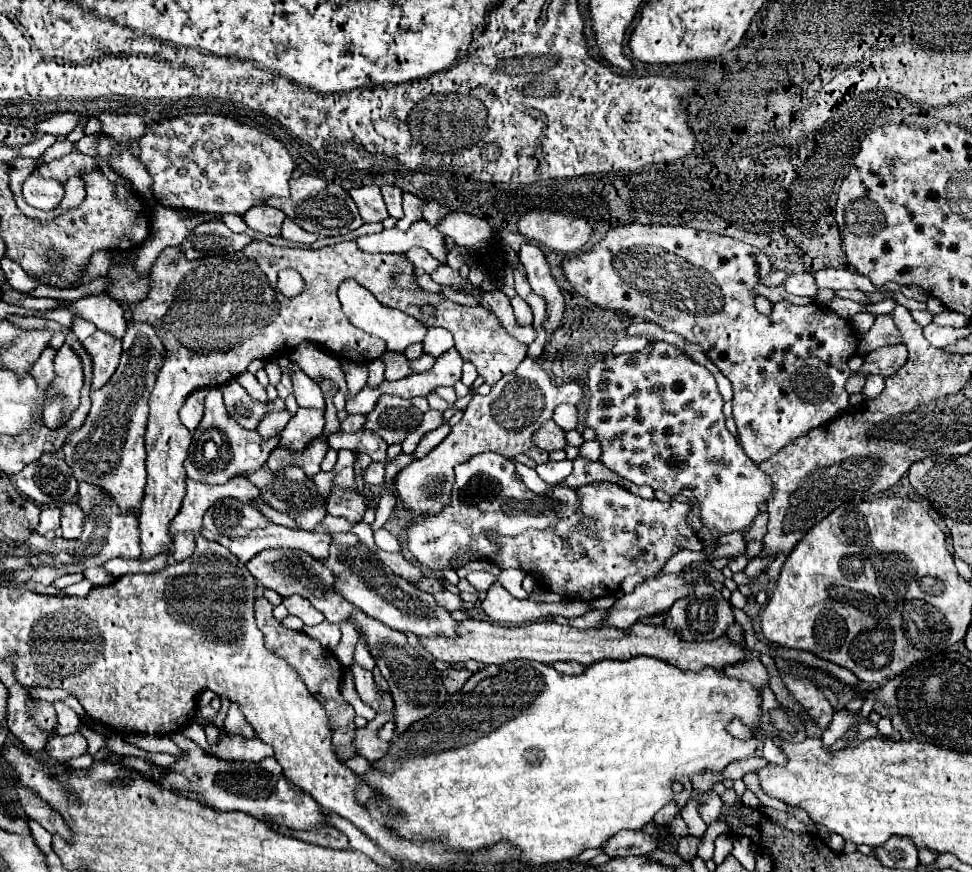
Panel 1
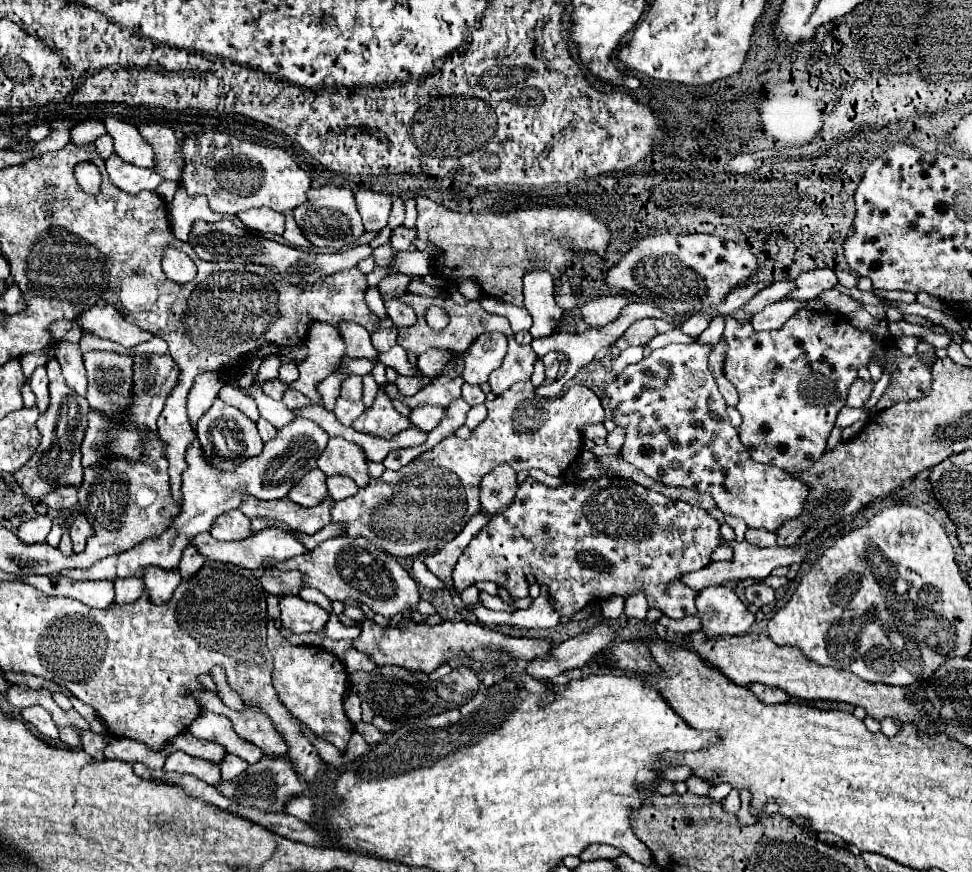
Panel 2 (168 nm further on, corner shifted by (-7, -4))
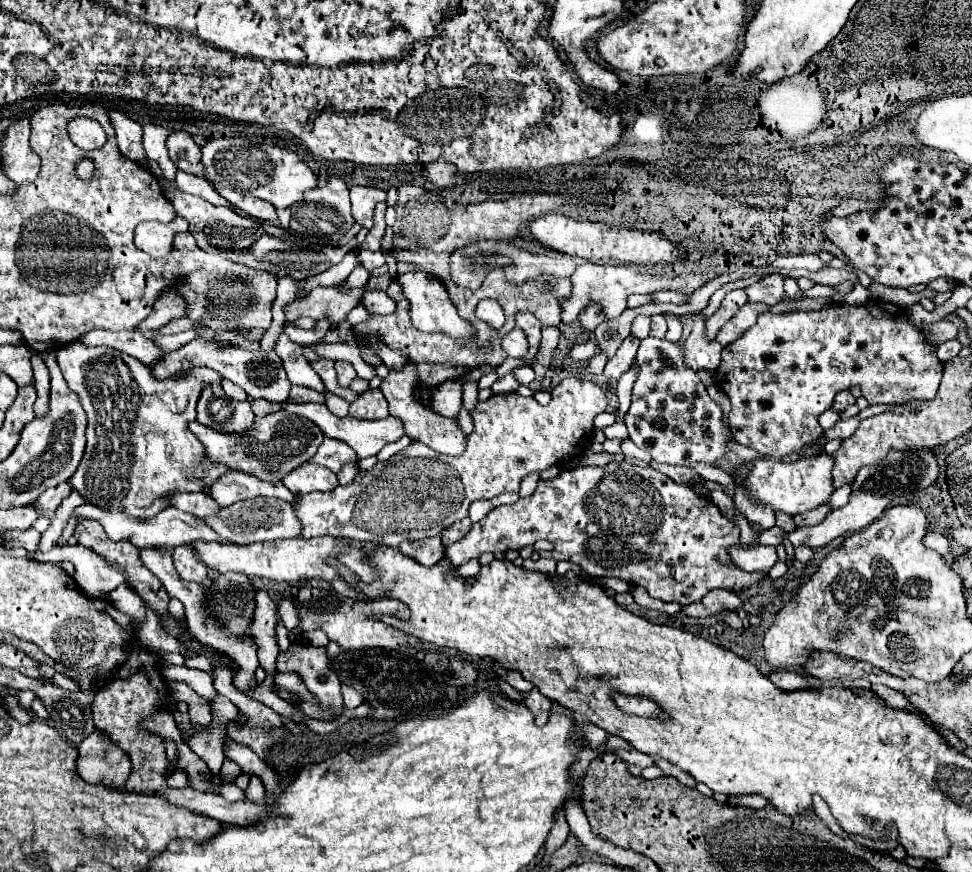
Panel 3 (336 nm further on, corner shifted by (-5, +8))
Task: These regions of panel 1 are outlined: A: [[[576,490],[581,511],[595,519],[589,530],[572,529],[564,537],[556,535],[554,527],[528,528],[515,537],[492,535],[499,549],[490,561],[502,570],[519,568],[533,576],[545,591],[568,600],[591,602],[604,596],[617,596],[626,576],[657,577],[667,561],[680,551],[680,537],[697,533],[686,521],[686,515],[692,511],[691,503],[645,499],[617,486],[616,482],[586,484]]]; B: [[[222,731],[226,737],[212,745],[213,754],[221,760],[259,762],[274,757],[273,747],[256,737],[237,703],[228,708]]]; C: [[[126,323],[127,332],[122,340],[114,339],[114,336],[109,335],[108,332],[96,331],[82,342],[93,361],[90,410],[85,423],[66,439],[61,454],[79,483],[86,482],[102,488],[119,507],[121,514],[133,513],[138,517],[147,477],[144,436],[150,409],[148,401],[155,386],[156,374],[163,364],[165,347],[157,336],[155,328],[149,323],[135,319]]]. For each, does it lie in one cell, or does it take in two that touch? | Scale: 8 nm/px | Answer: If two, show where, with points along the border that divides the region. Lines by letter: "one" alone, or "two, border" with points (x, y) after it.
A: one
B: two, border (226, 735), (235, 735), (245, 739), (255, 737)
C: two, border (122, 340), (121, 353), (114, 371), (105, 383), (92, 390)

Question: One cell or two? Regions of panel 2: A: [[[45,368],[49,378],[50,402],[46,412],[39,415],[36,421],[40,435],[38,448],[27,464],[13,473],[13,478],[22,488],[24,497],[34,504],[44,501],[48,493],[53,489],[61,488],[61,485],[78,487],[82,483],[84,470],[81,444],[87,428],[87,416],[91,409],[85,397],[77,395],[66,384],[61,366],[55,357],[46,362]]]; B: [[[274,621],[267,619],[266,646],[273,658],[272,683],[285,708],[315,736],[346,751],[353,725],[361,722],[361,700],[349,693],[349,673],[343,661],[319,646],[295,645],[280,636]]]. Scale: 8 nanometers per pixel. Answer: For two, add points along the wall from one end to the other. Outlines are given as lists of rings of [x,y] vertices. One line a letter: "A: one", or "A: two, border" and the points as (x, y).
A: one
B: two, border (348, 692), (344, 696), (342, 707), (352, 725)

